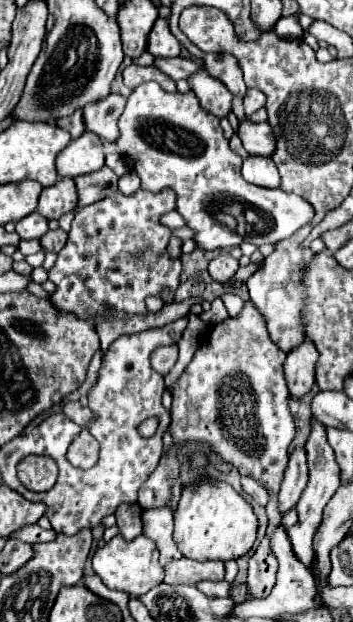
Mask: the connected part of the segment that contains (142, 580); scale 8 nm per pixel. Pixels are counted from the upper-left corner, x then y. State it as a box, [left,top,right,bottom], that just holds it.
[92,535,164,597]

